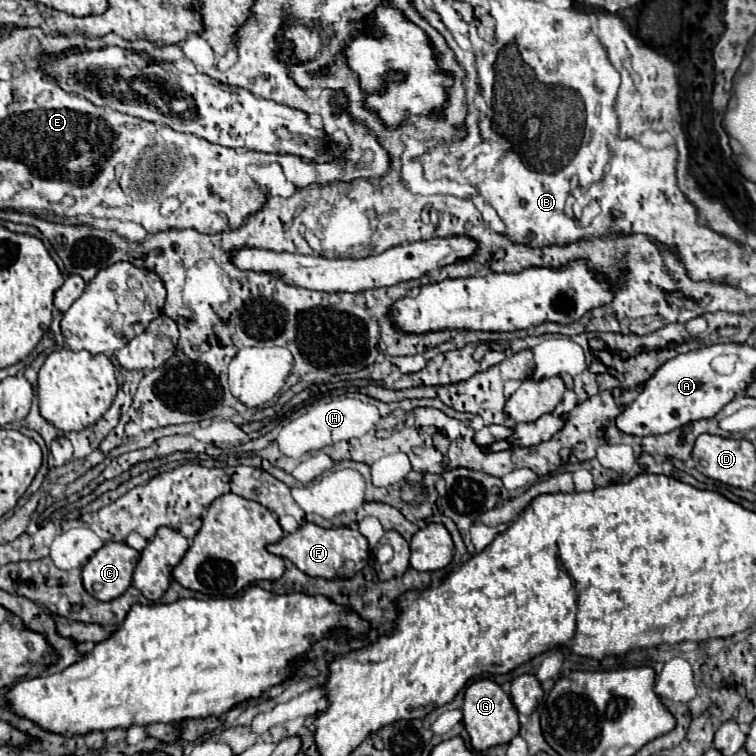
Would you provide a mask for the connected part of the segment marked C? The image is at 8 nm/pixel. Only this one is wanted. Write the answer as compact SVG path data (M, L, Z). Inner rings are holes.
M125 542L103 544L83 566L83 584L97 600L113 600L131 586L139 552Z

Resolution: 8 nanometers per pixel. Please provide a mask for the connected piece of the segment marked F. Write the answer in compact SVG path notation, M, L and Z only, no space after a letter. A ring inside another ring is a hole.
M305 524L297 532L283 536L279 542L269 544L267 550L271 554L277 554L281 558L291 560L301 572L309 576L319 578L335 578L335 576L353 576L357 570L361 570L369 560L369 544L367 538L349 526L341 528L321 528L317 524ZM345 562L353 562L353 568L345 568Z

